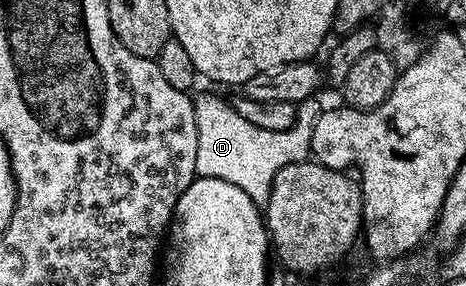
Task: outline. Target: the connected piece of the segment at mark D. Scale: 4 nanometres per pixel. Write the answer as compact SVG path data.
M206 92L203 96L195 95L194 113L196 114L196 173L208 178L224 178L240 186L248 198L259 206L268 202L272 182L284 166L301 160L311 159L312 126L316 126L318 113L324 104L318 98L303 100L294 113L294 124L288 130L260 130L252 122L236 114L233 103L221 100L218 96Z

